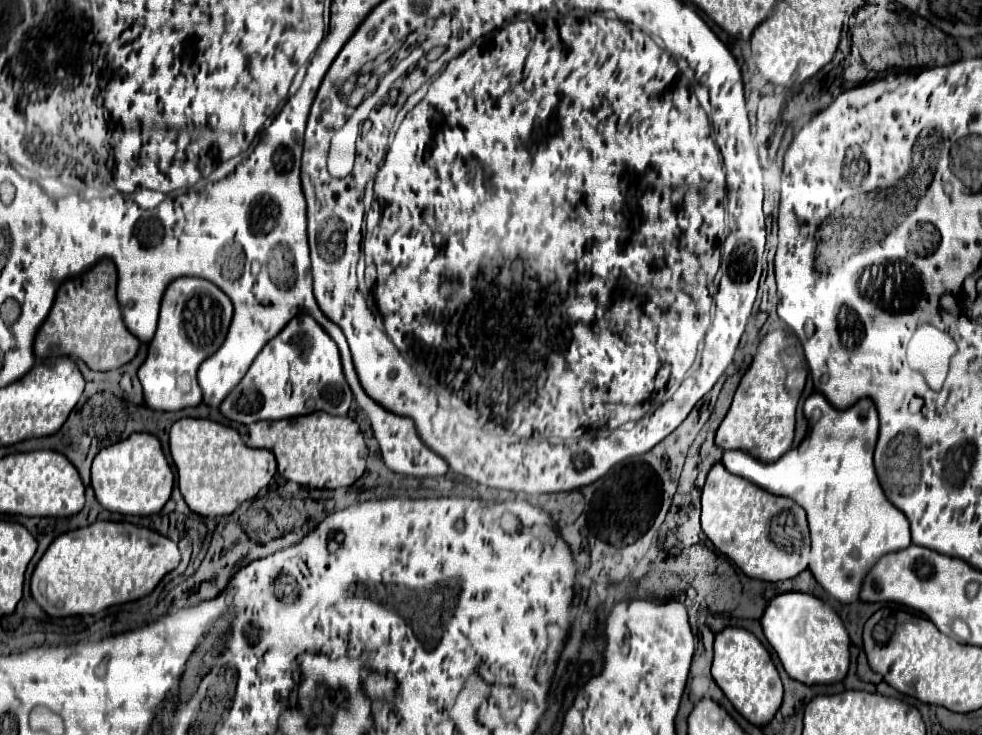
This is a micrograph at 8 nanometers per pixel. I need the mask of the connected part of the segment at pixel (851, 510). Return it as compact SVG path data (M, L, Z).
M812 394L804 406L820 408L822 418L814 424L801 441L801 443L788 450L778 462L764 464L750 454L744 454L740 450L724 450L722 464L736 476L748 478L750 482L756 482L760 488L788 496L794 502L798 502L806 514L808 514L808 524L810 524L810 538L812 538L812 552L810 552L810 572L814 574L816 582L836 600L840 602L856 602L860 596L860 588L864 582L864 576L868 570L884 556L890 552L900 552L906 550L910 542L910 526L906 516L888 502L884 496L880 482L874 472L874 446L878 440L878 410L872 398L860 398L854 406L846 410L834 408L822 394Z

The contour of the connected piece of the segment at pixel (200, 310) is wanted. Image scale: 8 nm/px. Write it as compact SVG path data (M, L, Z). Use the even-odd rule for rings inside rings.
M178 278L166 288L156 336L150 342L146 362L138 370L144 388L144 404L148 408L176 412L202 402L196 372L226 340L232 310L230 298L204 278Z

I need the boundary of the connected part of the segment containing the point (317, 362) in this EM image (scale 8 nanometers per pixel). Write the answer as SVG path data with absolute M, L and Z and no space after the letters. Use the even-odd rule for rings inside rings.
M298 314L262 348L246 376L220 404L220 412L228 420L252 424L258 420L304 416L316 410L348 414L352 400L354 396L344 378L336 342L312 316Z

